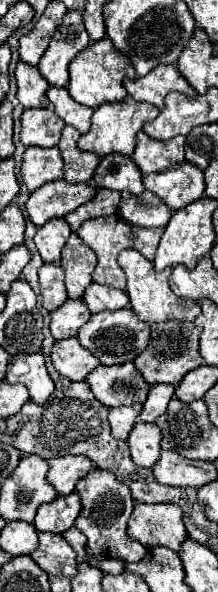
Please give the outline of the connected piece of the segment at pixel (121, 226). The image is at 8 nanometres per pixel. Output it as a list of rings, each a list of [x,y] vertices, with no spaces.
[[[112,215],[112,217],[96,217],[96,219],[88,219],[84,221],[84,225],[76,231],[82,241],[92,247],[92,251],[98,255],[98,265],[92,273],[92,281],[94,283],[104,283],[108,287],[116,287],[116,289],[124,289],[126,287],[126,279],[122,269],[118,267],[116,259],[120,255],[120,251],[124,249],[138,249],[148,261],[154,261],[154,253],[158,247],[158,241],[162,237],[162,229],[144,229],[144,227],[136,227],[136,225],[128,225],[120,215]]]

